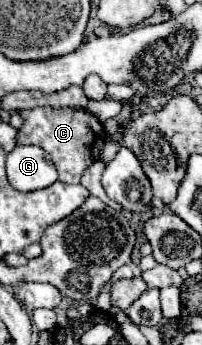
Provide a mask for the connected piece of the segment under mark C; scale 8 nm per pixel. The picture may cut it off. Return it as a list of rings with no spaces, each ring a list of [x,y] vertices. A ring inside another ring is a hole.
[[[52,106],[18,110],[18,114],[24,118],[24,124],[16,134],[16,144],[36,144],[44,148],[58,170],[58,180],[66,184],[80,184],[82,174],[100,158],[100,150],[106,140],[106,132],[98,118],[94,118],[88,110]]]

